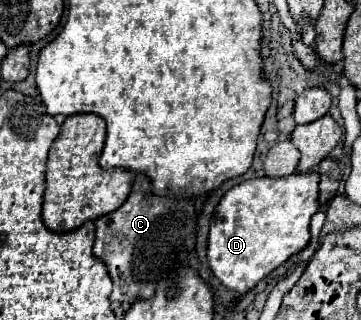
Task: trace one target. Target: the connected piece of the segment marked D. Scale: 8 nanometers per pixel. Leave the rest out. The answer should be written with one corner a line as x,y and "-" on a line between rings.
290,174
282,178
254,178
232,186
216,206
216,216
208,232
208,266
220,284
238,294
252,290
262,278
282,266
292,254
300,252
310,240
310,218
316,214
318,206
318,182
320,176
314,174

